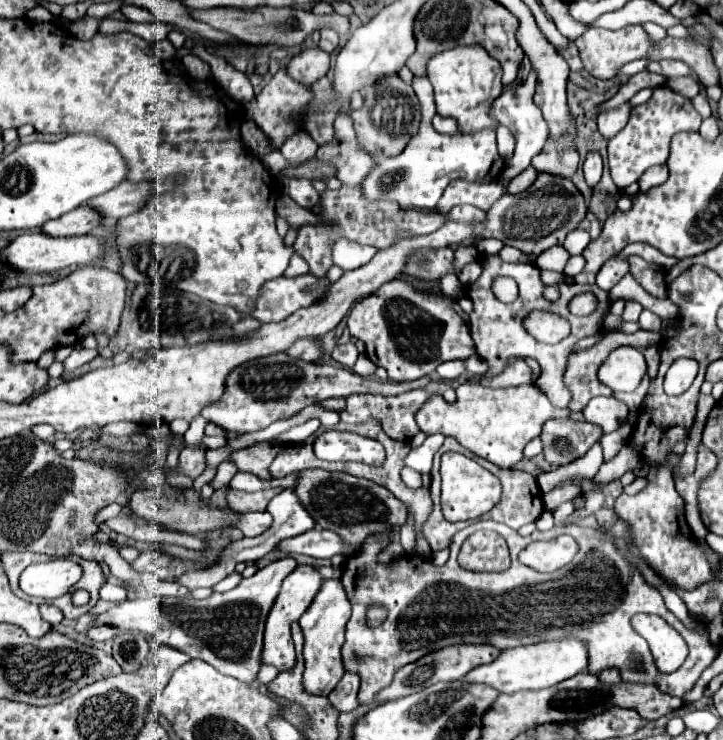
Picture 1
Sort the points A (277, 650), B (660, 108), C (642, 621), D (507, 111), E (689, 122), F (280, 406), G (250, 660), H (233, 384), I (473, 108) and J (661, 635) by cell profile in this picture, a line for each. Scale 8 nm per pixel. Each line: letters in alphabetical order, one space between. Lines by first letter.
A
B E
C J
D
F H
G
I

